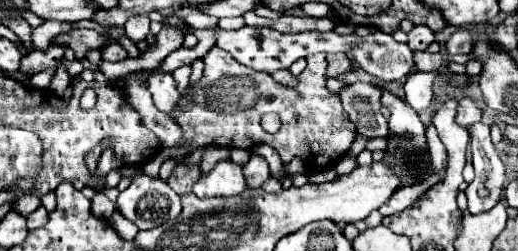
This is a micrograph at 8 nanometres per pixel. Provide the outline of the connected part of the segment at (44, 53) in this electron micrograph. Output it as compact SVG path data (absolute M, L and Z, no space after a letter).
M50 44L46 50L32 50L28 52L28 56L22 58L20 72L26 76L34 76L48 68L54 68L58 66L58 60L64 56L64 52L66 52L66 46L62 44Z

